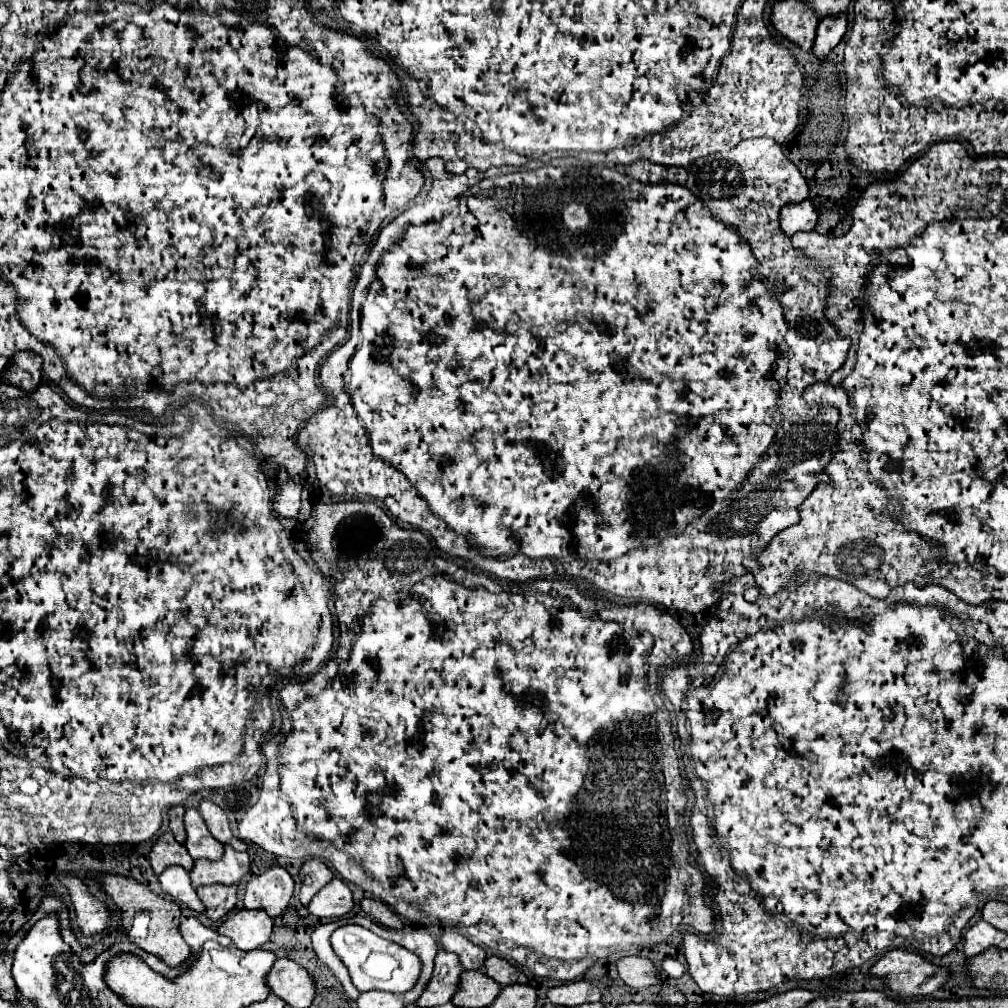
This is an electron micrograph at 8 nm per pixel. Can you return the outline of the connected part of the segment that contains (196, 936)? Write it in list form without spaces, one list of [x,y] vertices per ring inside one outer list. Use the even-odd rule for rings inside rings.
[[[196,917],[184,919],[184,921],[180,923],[180,933],[184,935],[184,941],[190,943],[190,947],[192,947],[192,957],[194,957],[194,959],[198,957],[198,953],[202,951],[202,945],[204,945],[208,939],[214,939],[214,941],[218,941],[218,943],[222,943],[222,945],[232,945],[232,941],[230,941],[228,937],[224,937],[224,935],[220,935],[218,931],[202,925]]]

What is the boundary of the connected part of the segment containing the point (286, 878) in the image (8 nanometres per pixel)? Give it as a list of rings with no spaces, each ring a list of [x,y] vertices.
[[[270,867],[246,883],[244,907],[264,909],[272,917],[280,915],[294,895],[294,879],[284,867]]]

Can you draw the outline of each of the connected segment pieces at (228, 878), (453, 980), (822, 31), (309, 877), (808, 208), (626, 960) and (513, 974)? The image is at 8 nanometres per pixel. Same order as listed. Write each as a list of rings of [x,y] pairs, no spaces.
[[[228,845],[222,859],[218,859],[218,861],[206,861],[206,859],[196,861],[194,869],[190,871],[190,879],[192,879],[192,887],[212,885],[212,883],[236,885],[236,883],[242,881],[242,877],[248,871],[250,871],[248,853],[234,851]]]
[[[440,951],[440,955],[436,955],[434,975],[432,975],[424,995],[418,999],[416,1005],[420,1005],[420,1007],[436,1007],[436,1005],[448,1003],[454,997],[454,993],[458,991],[462,971],[464,969],[460,965],[458,955],[448,953],[448,951]]]
[[[840,15],[840,19],[822,19],[816,29],[812,53],[818,59],[826,59],[828,53],[840,43],[844,33],[846,33],[846,15]]]
[[[310,859],[300,869],[300,903],[308,905],[312,897],[334,879],[334,871],[322,859]]]
[[[812,201],[786,205],[780,213],[780,227],[784,235],[792,237],[798,231],[812,231],[818,221],[818,211]]]
[[[622,957],[616,961],[616,967],[620,979],[634,989],[646,989],[660,981],[654,963],[644,957]]]
[[[496,955],[486,959],[484,969],[486,969],[486,975],[496,979],[496,983],[500,983],[502,987],[514,985],[514,983],[528,983],[520,969],[516,969],[510,961],[506,961],[502,957],[496,957]]]

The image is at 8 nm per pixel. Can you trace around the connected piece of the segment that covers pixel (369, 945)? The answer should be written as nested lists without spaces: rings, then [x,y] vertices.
[[[342,925],[332,933],[334,953],[348,967],[352,983],[360,991],[388,991],[388,993],[406,993],[410,991],[422,971],[420,957],[406,947],[392,943],[388,939],[376,937],[372,931],[360,925]]]

